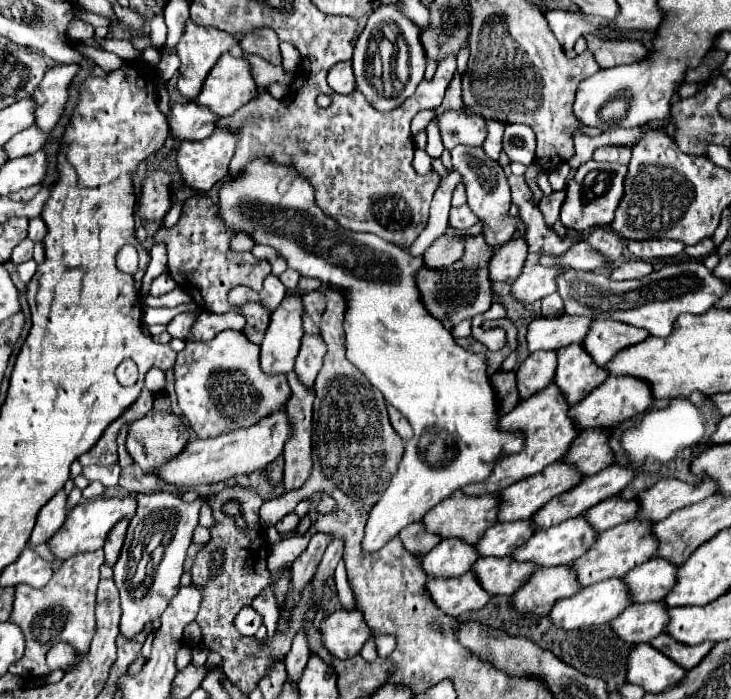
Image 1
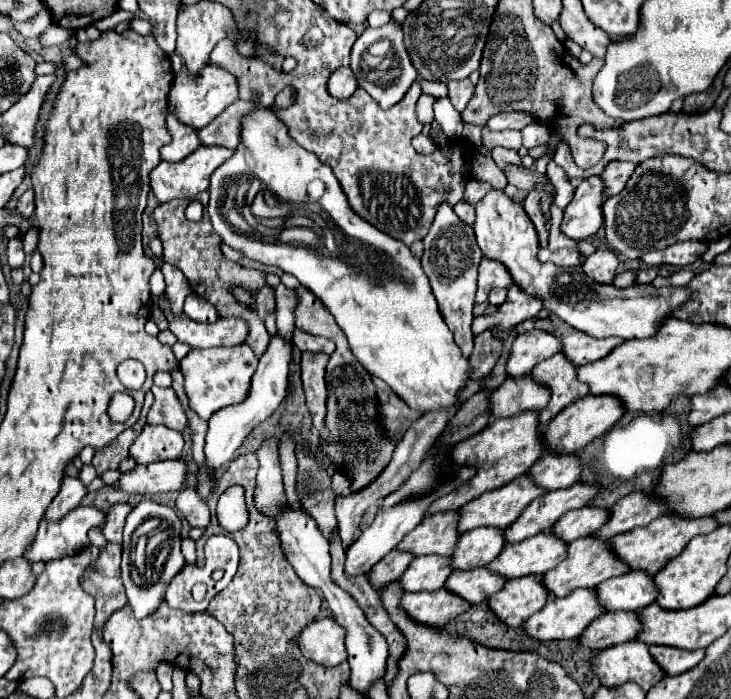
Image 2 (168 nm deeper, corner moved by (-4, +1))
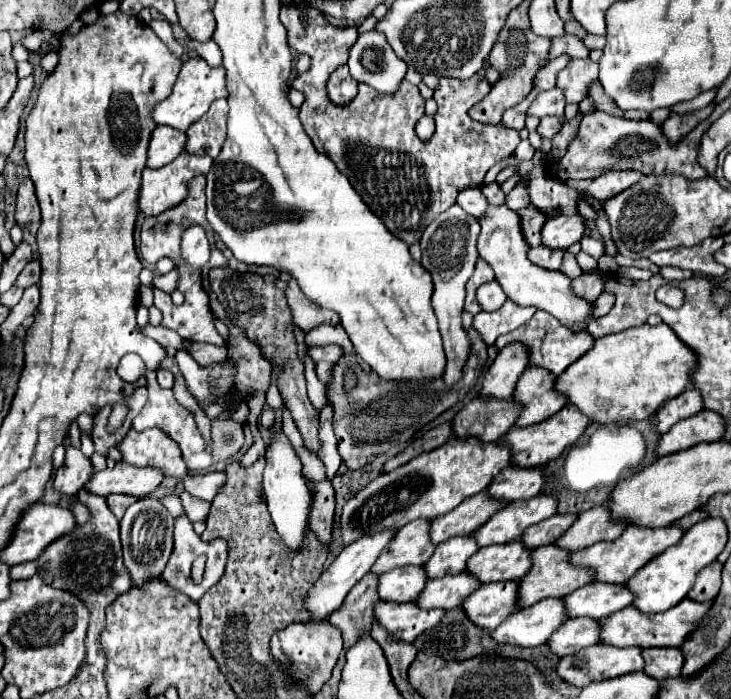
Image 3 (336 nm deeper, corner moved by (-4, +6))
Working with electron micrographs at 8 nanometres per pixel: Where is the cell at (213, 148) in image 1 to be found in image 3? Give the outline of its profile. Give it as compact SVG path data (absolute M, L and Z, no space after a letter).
M179 154L171 164L165 164L161 168L145 168L143 170L143 180L139 188L139 212L145 216L159 216L161 212L175 208L179 202L187 198L187 182L199 174L207 174L211 168L213 160L209 156L189 156L189 154Z

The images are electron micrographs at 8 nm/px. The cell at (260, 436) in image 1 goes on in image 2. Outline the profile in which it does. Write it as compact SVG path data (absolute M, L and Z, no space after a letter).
M179 459L169 461L157 461L151 465L137 465L135 469L121 475L121 479L115 483L121 491L129 495L153 495L163 491L179 491L189 475L189 463Z

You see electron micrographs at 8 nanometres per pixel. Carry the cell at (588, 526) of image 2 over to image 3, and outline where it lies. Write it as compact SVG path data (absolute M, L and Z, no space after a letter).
M555 514L555 516L547 518L545 522L529 526L521 534L521 542L525 544L525 548L539 548L539 546L553 544L573 524L575 518L577 516L573 516L573 514Z

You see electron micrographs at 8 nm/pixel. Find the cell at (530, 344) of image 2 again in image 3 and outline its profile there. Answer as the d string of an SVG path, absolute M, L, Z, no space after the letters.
M523 344L505 346L485 374L479 398L481 400L511 398L515 382L519 380L521 372L527 366L529 366L529 350Z

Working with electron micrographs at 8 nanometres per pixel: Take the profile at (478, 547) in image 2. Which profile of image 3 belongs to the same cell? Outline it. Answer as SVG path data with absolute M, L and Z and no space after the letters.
M473 536L449 538L435 548L433 556L423 564L423 570L429 580L447 574L461 574L473 552L477 552L477 542Z

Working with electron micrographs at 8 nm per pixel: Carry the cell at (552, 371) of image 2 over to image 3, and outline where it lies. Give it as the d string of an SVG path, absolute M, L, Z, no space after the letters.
M527 368L513 390L513 400L521 408L515 426L533 426L553 416L565 406L565 396L553 392L555 376L541 368Z

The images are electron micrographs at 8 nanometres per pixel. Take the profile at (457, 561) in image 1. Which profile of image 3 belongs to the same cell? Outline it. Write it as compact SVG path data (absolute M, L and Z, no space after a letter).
M405 566L397 568L393 572L385 572L379 576L377 584L377 594L379 600L389 600L389 602L413 602L415 596L425 588L425 572L421 572L421 566Z

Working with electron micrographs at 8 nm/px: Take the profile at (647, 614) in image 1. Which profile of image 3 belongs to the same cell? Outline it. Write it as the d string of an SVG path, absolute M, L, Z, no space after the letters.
M569 618L553 636L547 640L551 652L559 658L567 654L575 654L581 648L597 644L599 638L599 622L589 618Z

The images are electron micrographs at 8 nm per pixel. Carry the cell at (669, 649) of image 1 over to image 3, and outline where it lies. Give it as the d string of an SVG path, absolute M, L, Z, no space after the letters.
M647 648L641 652L645 658L643 672L657 680L677 678L681 674L683 654L679 648Z

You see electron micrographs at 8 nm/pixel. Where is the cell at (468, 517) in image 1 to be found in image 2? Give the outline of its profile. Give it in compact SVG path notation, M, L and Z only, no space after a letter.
M453 511L453 513L435 513L433 517L425 517L411 533L407 533L407 537L399 543L399 549L411 551L417 557L431 555L431 553L451 555L453 549L457 547L459 537L461 537L461 533L457 533L457 513L459 511Z

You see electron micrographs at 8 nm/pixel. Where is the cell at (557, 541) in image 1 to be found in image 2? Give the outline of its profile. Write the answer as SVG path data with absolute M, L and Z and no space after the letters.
M539 533L521 543L505 545L501 555L487 567L507 579L515 579L547 573L557 561L561 561L561 557L565 557L565 543L553 533Z

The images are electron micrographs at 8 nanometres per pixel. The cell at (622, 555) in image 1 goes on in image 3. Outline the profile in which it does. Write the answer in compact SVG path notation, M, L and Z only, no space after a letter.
M553 544L535 548L531 552L531 570L525 576L521 576L521 580L517 582L519 584L519 590L517 590L519 608L533 606L543 598L563 598L569 592L589 584L593 578L595 578L595 574L589 568L575 568L569 564L569 552L567 550L561 550Z

